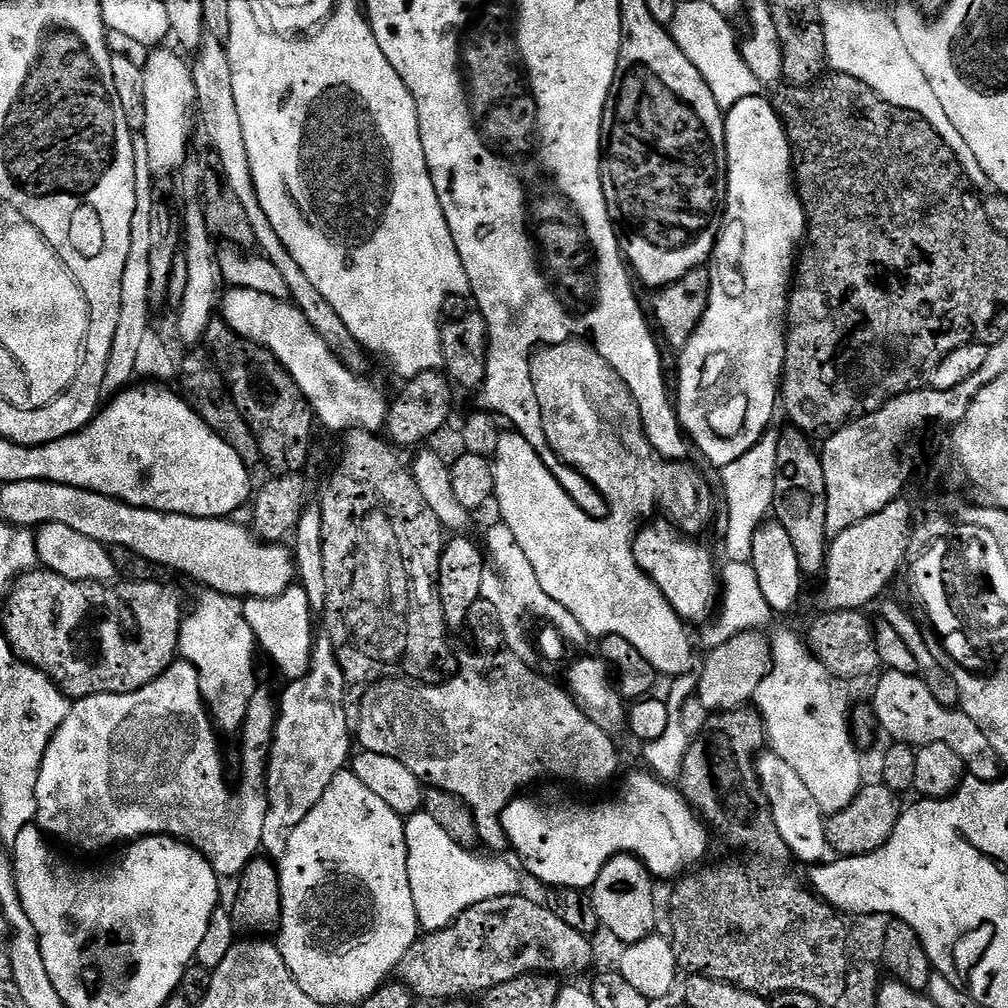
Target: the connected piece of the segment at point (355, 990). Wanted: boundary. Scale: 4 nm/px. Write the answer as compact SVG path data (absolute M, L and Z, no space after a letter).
M350 770L337 773L322 794L321 800L306 818L302 819L296 829L289 834L289 845L285 856L278 861L278 869L281 886L281 918L278 929L278 947L290 974L314 998L321 1006L328 1004L352 1004L358 1006L370 994L380 989L381 984L389 979L388 976L399 969L402 958L410 946L421 935L422 929L418 922L418 914L414 910L414 894L410 894L410 874L408 873L408 851L406 850L406 834L404 833L404 820L378 794L373 794L368 787L362 786L362 782Z

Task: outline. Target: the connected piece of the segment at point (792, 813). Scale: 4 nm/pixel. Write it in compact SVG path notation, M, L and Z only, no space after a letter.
M764 750L755 757L756 779L760 781L764 796L768 800L771 816L778 834L793 857L796 856L807 866L815 866L827 861L830 856L828 847L827 829L824 815L814 801L810 790L798 777L798 772L787 765L782 758L771 750Z

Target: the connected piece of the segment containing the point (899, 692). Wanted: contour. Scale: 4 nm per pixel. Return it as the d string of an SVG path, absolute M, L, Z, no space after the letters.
M885 671L876 682L870 707L881 733L892 736L888 738L898 744L945 744L950 746L950 750L954 750L954 754L958 754L958 758L962 758L967 775L979 780L1001 779L1002 765L996 757L994 746L990 746L986 734L982 734L978 726L974 726L974 718L961 712L959 707L944 708L917 675Z

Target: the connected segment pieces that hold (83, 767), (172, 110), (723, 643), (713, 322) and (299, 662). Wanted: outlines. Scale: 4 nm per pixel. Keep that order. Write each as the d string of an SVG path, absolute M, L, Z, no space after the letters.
M174 662L157 680L137 692L117 696L98 694L75 701L62 726L52 735L42 758L36 787L35 823L49 837L57 836L88 852L108 848L111 844L123 845L141 836L172 836L197 848L217 876L239 877L261 851L262 826L268 804L265 772L277 713L277 701L271 700L264 690L257 691L256 697L248 703L248 717L239 737L244 747L240 752L244 773L240 776L240 785L231 792L224 781L224 760L216 741L218 732L200 698L198 676L192 664Z
M153 51L144 68L142 94L146 108L146 120L142 138L146 142L146 150L150 153L150 170L154 174L172 174L185 163L184 151L188 148L188 112L190 116L190 64L186 59L179 60L172 52Z
M759 631L740 632L734 638L721 640L719 644L711 649L712 653L704 660L704 665L700 668L700 677L696 680L695 699L700 700L702 706L709 712L734 712L738 708L743 708L755 697L756 690L764 677L766 669L770 664L770 644L764 640Z
M763 95L742 98L738 106L727 109L724 121L724 141L728 155L728 191L722 205L722 219L716 233L716 245L712 251L712 259L708 273L712 285L708 287L708 305L704 310L702 322L688 339L688 345L679 353L680 356L680 389L674 392L674 407L680 422L681 429L686 433L687 439L695 443L706 454L711 467L719 470L730 466L730 462L738 462L742 454L746 454L763 440L765 432L769 431L772 415L778 412L778 385L784 374L784 359L788 349L786 335L786 317L788 315L788 298L790 295L790 281L794 276L794 265L798 260L798 245L806 235L804 222L804 207L800 204L800 197L796 191L792 174L792 148L788 145L788 136L784 133L784 124L776 113L773 101L764 100Z
M293 586L274 600L245 599L242 604L244 620L250 622L250 630L254 630L257 645L288 675L288 678L299 680L308 669L311 659L312 619L314 613L307 601L306 590L301 586Z

